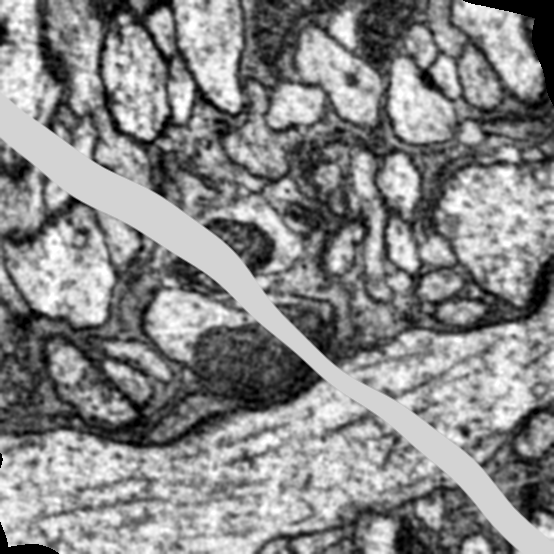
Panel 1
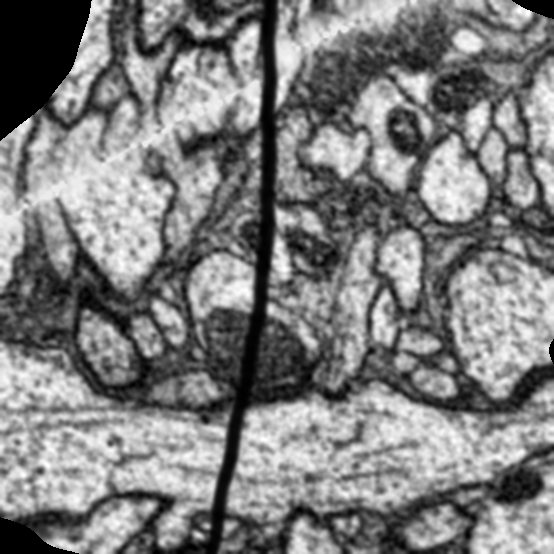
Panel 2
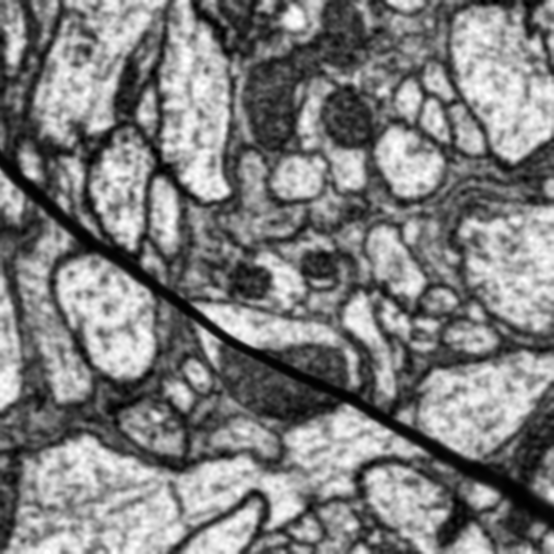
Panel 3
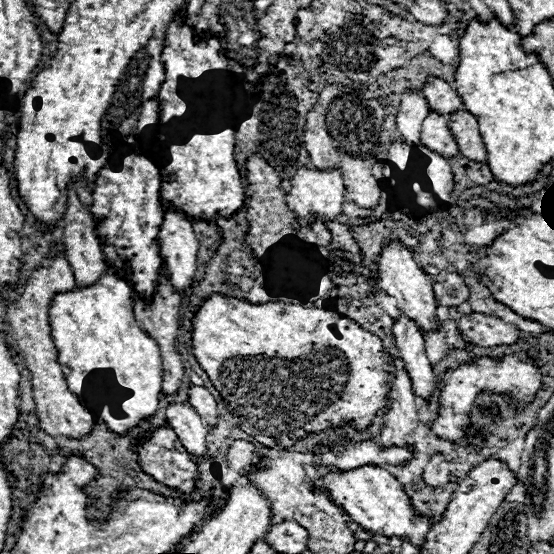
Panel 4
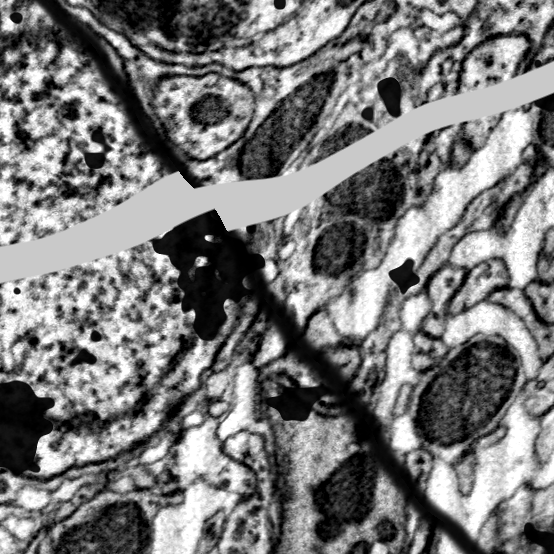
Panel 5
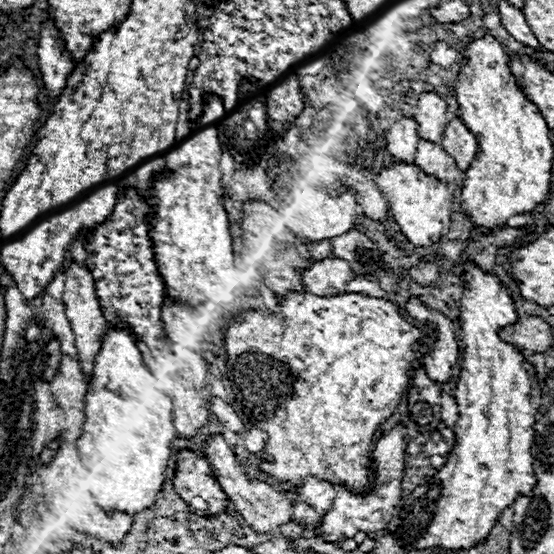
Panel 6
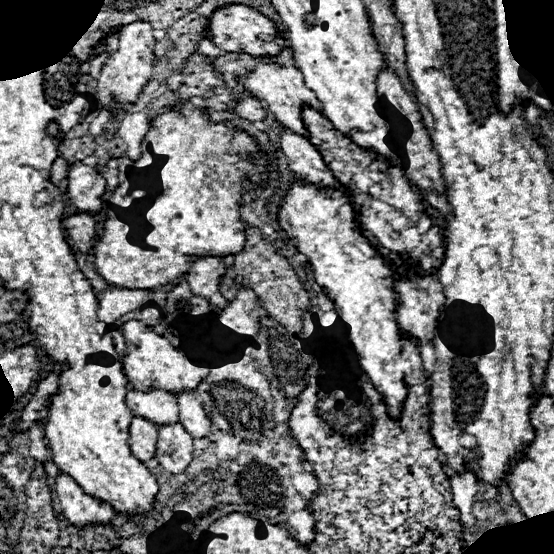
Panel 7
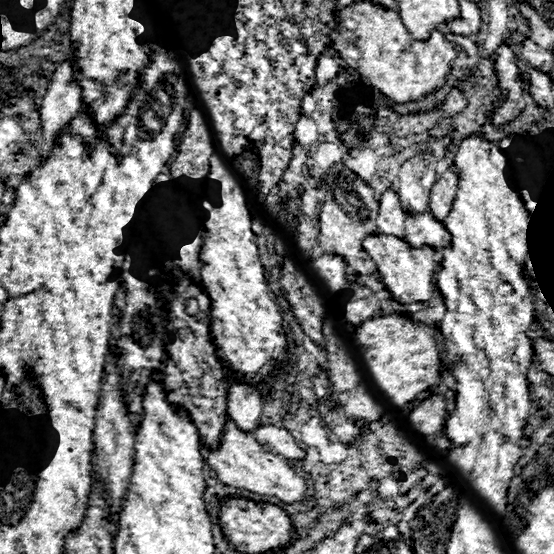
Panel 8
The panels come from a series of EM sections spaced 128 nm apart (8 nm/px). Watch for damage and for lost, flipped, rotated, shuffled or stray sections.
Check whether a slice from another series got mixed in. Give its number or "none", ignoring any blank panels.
5

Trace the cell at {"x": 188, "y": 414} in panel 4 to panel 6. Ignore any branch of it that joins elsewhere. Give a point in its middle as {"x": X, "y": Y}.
{"x": 262, "y": 508}

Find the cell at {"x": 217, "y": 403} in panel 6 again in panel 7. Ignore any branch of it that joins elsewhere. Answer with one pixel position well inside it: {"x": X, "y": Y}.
{"x": 246, "y": 107}

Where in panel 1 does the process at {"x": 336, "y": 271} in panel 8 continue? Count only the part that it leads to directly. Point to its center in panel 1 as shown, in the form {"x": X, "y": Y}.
{"x": 293, "y": 106}

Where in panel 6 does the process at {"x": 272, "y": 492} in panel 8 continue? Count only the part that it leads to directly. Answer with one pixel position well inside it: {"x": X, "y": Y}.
{"x": 190, "y": 409}

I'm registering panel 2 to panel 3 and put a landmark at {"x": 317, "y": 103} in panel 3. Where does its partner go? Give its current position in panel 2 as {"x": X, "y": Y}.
{"x": 377, "y": 116}

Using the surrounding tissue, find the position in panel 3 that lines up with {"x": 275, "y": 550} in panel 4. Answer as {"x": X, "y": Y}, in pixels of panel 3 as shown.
{"x": 281, "y": 542}

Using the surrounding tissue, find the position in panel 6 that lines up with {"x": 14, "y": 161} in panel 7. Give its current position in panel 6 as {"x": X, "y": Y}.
{"x": 484, "y": 467}

